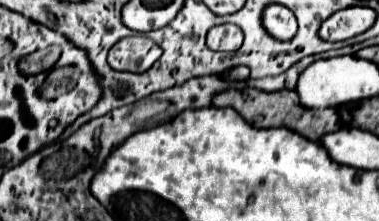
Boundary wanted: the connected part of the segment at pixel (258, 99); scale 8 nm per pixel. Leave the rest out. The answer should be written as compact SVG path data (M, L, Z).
M245 88L245 90L227 90L223 94L217 94L213 98L213 106L217 108L235 108L251 126L255 128L273 128L273 126L283 126L289 130L295 130L297 134L321 142L321 138L329 132L341 130L341 120L335 108L325 108L325 110L313 110L305 108L297 100L297 92L293 90L279 90L279 92L261 92L255 88Z

